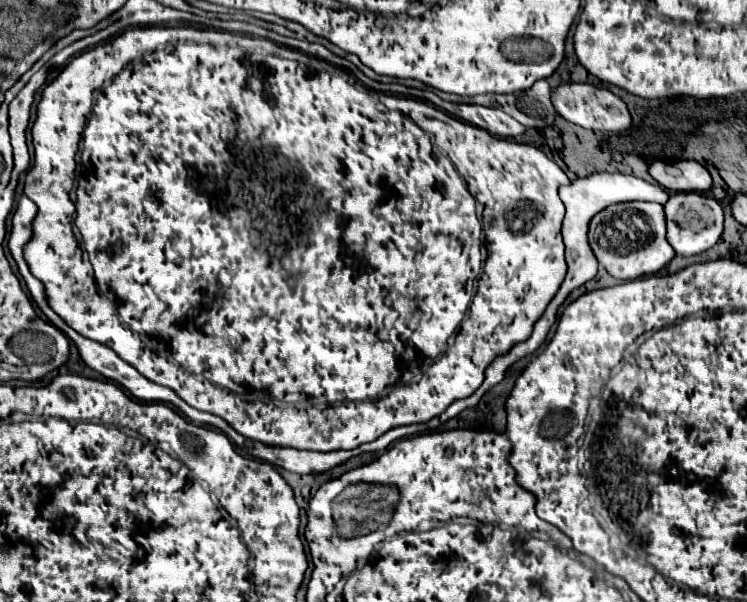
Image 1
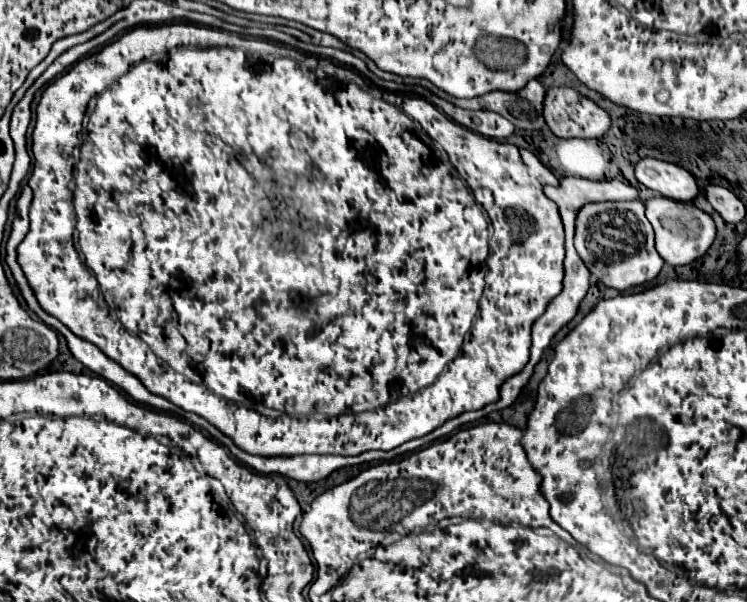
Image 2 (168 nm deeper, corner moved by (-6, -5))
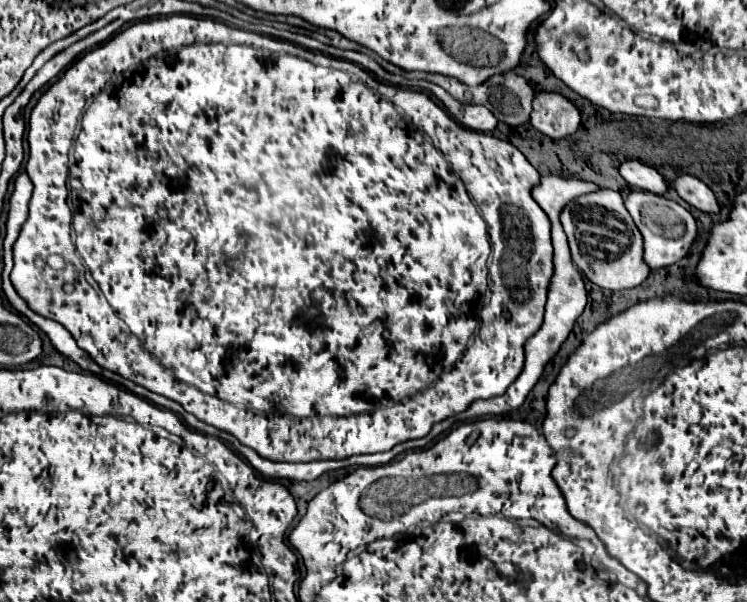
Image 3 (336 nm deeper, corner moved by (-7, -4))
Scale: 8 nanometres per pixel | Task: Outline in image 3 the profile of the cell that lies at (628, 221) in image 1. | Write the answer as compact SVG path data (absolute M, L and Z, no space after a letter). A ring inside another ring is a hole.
M601 189L597 193L577 197L563 209L561 223L569 237L575 265L601 289L633 289L649 277L651 269L643 259L643 237L637 225L633 225L621 193L613 189Z

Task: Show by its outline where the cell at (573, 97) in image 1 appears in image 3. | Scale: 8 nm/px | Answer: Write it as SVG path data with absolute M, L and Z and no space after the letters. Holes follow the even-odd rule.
M541 91L533 101L531 125L551 139L563 139L581 127L581 111L561 93Z

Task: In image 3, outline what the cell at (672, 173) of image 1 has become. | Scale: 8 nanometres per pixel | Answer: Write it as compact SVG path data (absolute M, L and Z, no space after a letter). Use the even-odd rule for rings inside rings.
M623 161L619 165L619 173L625 177L625 181L631 187L651 191L657 195L665 195L669 191L665 177L655 167L649 167L641 161Z

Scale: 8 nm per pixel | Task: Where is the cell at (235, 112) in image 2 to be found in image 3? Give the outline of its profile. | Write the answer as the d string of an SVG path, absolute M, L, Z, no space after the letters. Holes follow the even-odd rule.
M186 14L151 18L149 21L139 21L139 23L127 27L125 31L117 33L115 37L111 37L101 47L97 47L97 49L85 53L81 59L77 59L41 95L41 99L33 107L31 117L29 117L27 141L29 141L29 161L25 165L25 171L27 171L29 179L33 181L35 189L33 189L33 197L31 197L31 205L29 205L29 219L23 225L19 239L13 247L15 249L15 267L11 271L11 281L17 289L17 293L27 301L27 305L35 313L61 323L75 337L77 345L93 357L95 363L99 363L101 367L105 367L109 371L119 373L121 377L137 383L137 385L141 385L141 387L145 387L153 393L159 393L167 399L173 399L173 401L181 403L187 413L193 413L199 421L205 421L205 423L209 423L209 425L213 425L221 431L233 433L233 437L237 437L243 445L251 447L253 451L257 451L265 459L271 459L271 461L347 459L351 455L361 455L361 453L383 453L383 451L389 451L389 449L393 449L395 445L399 445L403 441L425 437L435 423L445 421L447 417L453 417L457 413L463 413L473 401L503 395L507 391L507 387L519 377L519 373L523 369L523 363L525 363L523 345L525 345L525 341L543 323L543 307L545 307L547 289L549 289L549 283L551 283L551 277L553 277L553 245L551 245L551 221L549 221L547 213L531 197L533 185L537 185L537 181L541 181L539 171L509 141L503 141L503 139L497 139L493 135L485 135L485 133L477 133L477 131L461 127L429 95L419 93L419 91L411 91L411 89L401 89L401 87L391 87L391 85L379 83L375 77L371 77L367 71L363 71L359 65L355 65L351 61L341 61L341 59L335 59L335 57L329 57L329 55L325 57L321 53L313 53L311 50L293 43L287 43L285 40L269 37L269 35L259 35L259 33L245 31L245 29L233 29L233 27L227 27L225 23L213 21L213 19L189 17ZM81 113L83 113L81 133L79 133L77 141L73 141L75 127L77 127L77 121L79 121ZM471 197L473 197L475 205L481 209L481 215L483 215L485 221L481 221L481 215L475 209ZM51 253L57 253L65 259L64 268L55 271L55 269L47 267L45 259ZM487 257L489 257L489 281L485 281L485 261L487 261ZM85 263L89 263L91 275L99 283L105 299L115 309L115 313L121 321L111 317L111 313L103 313L97 291L87 283L85 278L85 271L88 268ZM65 283L71 283L75 287L75 291L67 293L65 287L63 287Z

